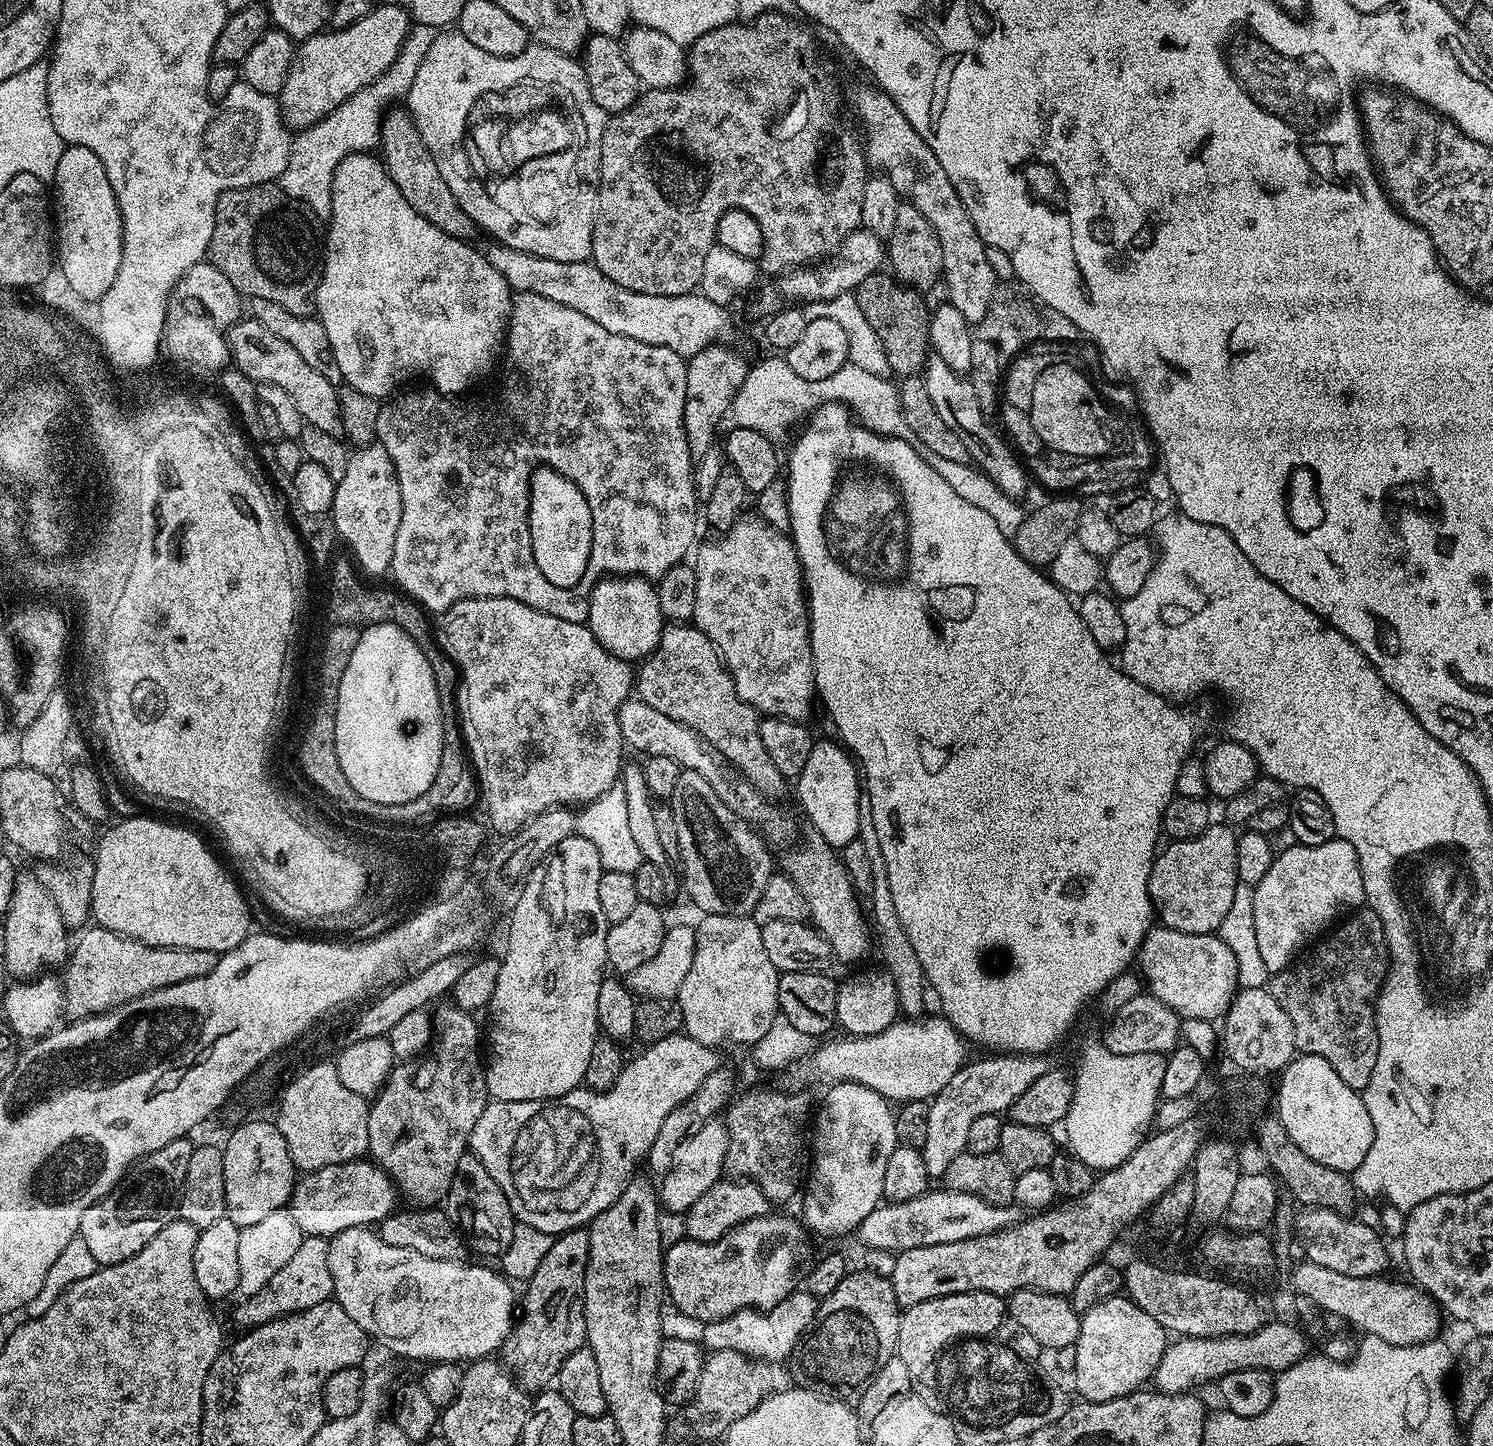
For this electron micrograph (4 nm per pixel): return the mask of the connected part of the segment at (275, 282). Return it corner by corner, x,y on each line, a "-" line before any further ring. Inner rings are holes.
279,183
255,184
245,188
231,188
218,198
214,234
208,243
210,262
234,285
244,298
270,298
278,306
286,306
290,314
311,316
314,312
316,288
320,285
320,272
324,268
326,224
298,198
290,198

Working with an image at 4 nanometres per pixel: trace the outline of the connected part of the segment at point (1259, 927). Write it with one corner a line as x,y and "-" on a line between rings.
1339,838
1322,842
1322,846
1296,843
1290,850
1275,853
1270,870
1266,870
1262,882
1254,885
1252,893
1254,894
1254,934
1258,934
1258,950
1262,953
1262,962
1270,974
1281,972
1317,937
1327,933
1328,923
1335,916
1343,917
1353,910
1365,907
1366,904
1364,879
1358,862
1358,854
1354,846
1350,846
1350,842

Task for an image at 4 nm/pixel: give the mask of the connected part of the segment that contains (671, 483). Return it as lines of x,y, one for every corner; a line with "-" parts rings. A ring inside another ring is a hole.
517,292
513,295
512,316
508,319
508,335
506,337
506,360
507,356
508,373
504,376
504,389
500,392
500,405
498,405
497,408
471,408
470,405
463,404
463,399
445,396
444,393
435,390
427,390
428,392
401,391
399,394
393,395
387,402
381,403
376,435
378,437
378,443
386,450
386,454
390,454
390,458
394,462
398,486
402,490
402,522
398,522
398,538
394,538
394,558
392,559
390,576
393,576
393,578
396,579
396,581
394,581
395,587
403,592
404,595
410,596
413,600
419,602
425,613
428,614
433,614
432,612
443,614
447,612
450,606
454,606
458,600
465,598
475,598
477,596
506,596
514,597
518,602
522,602
534,610
542,610
542,614
550,614
554,618
562,618
566,622
583,624
588,619
588,599
592,593
592,587
600,580
610,576
643,576
645,580
653,582
659,581
660,577
666,575
674,565
681,563
681,561
687,557
684,555
686,555
688,551
689,555
689,553
693,551
694,545
697,543
696,507
698,507
698,501
693,478
694,457
690,454
690,446
688,445
686,430
684,429
686,370
688,369
688,365
685,357
674,354
674,350
666,350
666,346
650,346
650,342
638,342
638,338
626,338
622,334
610,334
610,330
605,330
604,327
598,326
598,322
594,322
594,318
586,318
586,314
578,314
578,310
570,310
570,306
562,306
558,302
550,302
550,298
542,298
542,294
534,294
533,292
-
541,466
553,468
558,474
570,478
570,482
574,482
578,486
578,490
582,490
582,494
590,506
590,514
592,515
590,562
586,566
586,574
582,574
582,578
572,588
559,588
558,586
554,586
554,582
549,582
546,578
546,574
542,574
542,570
538,570
538,562
534,562
534,550
532,549
530,526
528,525
528,502
532,491
532,474

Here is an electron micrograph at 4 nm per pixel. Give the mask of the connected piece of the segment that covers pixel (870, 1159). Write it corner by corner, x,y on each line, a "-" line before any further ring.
836,1082
829,1088
832,1089
825,1094
820,1113
817,1116
815,1113
814,1127
810,1132
810,1167
802,1188
802,1220
813,1233
816,1231
830,1236
844,1236
847,1232
855,1233
866,1214
880,1207
884,1200
882,1178
886,1178
886,1162
890,1162
890,1154
894,1154
898,1146
894,1130
896,1114
889,1101
861,1084

